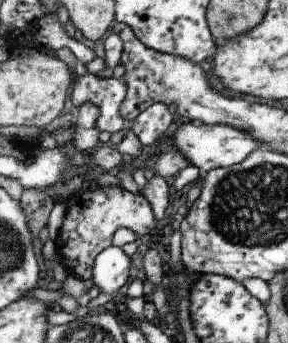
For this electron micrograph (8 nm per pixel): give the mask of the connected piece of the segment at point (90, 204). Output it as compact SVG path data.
M98 185L96 189L81 187L67 198L64 204L65 219L54 241L56 254L67 272L83 281L92 277L95 258L112 245L111 239L119 227L132 229L141 241L146 240L152 229L158 225L147 199L140 192L132 193L121 185L111 187Z

